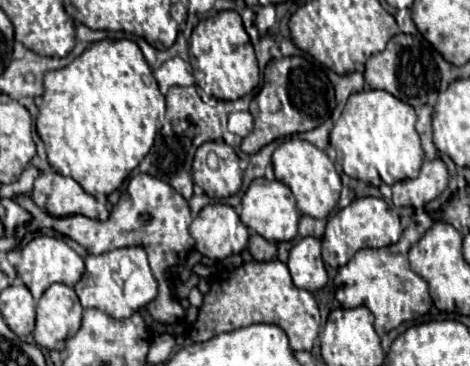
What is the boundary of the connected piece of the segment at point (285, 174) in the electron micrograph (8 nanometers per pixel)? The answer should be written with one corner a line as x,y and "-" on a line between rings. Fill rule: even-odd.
292,137
276,147
272,155
272,163
274,163
276,179
292,189
300,213
310,215
314,219
326,219
328,213
336,207
340,187
342,187
340,175
334,163
330,161
330,157
324,151
320,151
316,145
312,145
310,141

